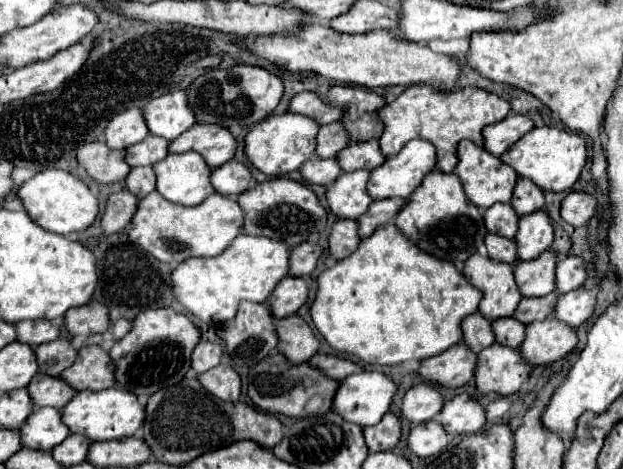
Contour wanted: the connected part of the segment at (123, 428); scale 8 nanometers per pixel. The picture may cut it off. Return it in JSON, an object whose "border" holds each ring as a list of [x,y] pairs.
{"border":[[[109,388],[101,392],[77,392],[67,406],[61,410],[61,420],[69,428],[71,434],[85,434],[91,442],[105,442],[105,440],[119,440],[133,436],[143,420],[145,420],[145,406],[143,402],[135,396],[129,394],[127,390],[121,388]]]}

